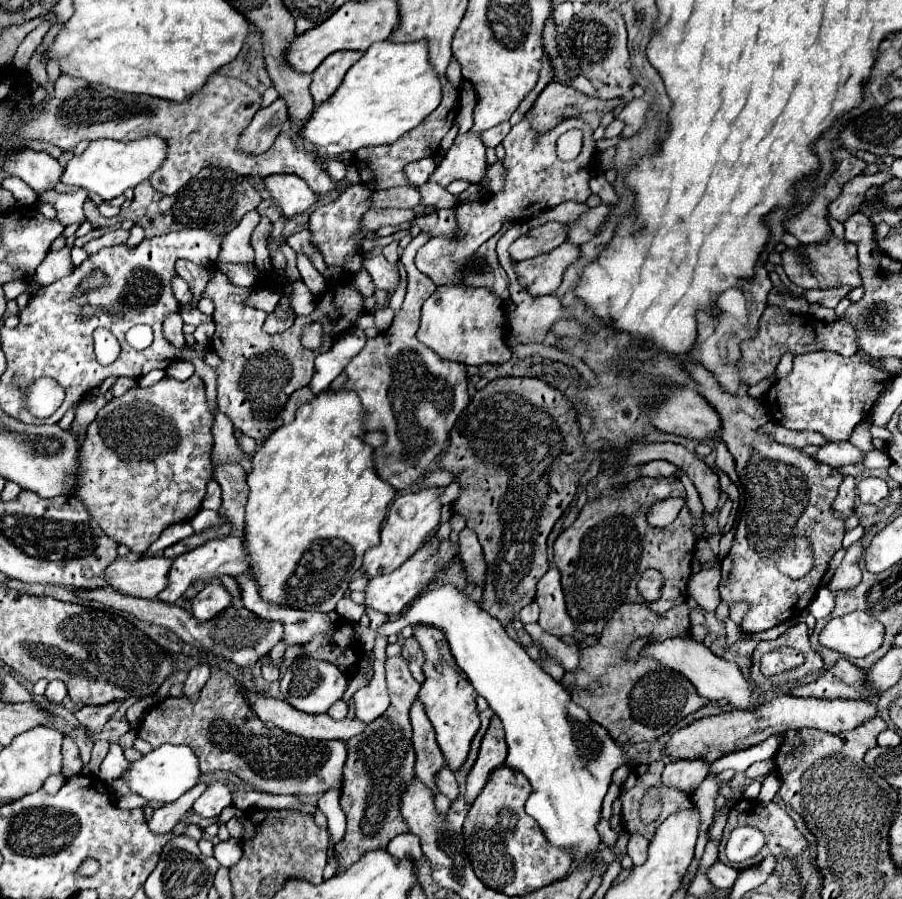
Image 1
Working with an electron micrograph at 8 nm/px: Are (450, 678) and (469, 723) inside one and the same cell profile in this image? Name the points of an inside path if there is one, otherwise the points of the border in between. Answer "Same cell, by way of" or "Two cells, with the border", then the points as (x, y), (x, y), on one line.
Same cell, by way of (459, 708)

